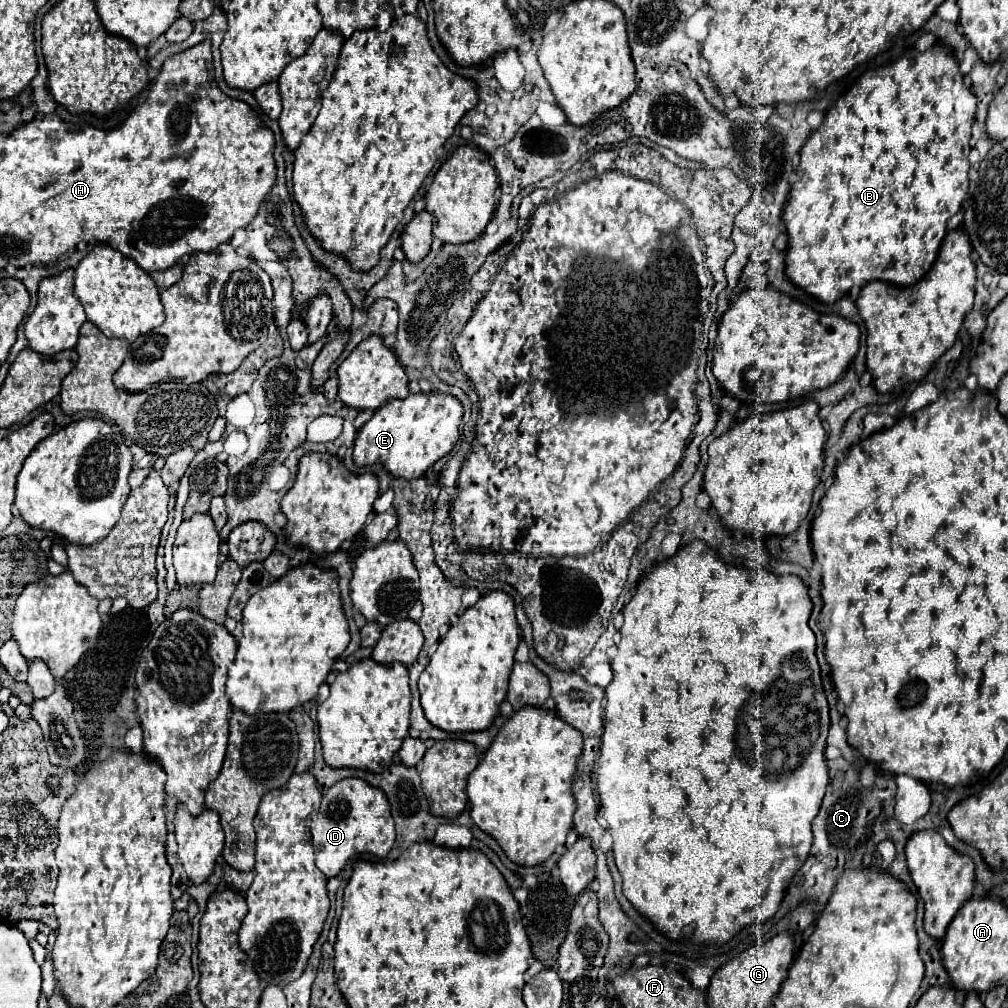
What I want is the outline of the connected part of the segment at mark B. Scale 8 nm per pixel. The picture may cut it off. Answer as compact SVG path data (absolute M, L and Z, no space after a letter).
M936 43L925 53L908 52L903 57L895 60L891 65L879 67L871 73L865 73L851 89L847 95L839 97L837 103L827 111L825 121L819 131L811 133L807 143L801 149L801 165L797 169L795 183L791 185L791 195L787 201L787 207L783 211L783 223L787 227L787 237L789 237L789 247L787 247L787 257L785 257L785 275L787 279L797 285L799 289L807 291L811 297L825 305L833 305L837 299L845 297L851 287L863 287L869 281L887 281L891 285L907 287L919 281L933 265L939 247L943 243L943 237L947 235L947 223L949 219L961 209L961 203L967 195L969 187L969 139L971 139L971 125L975 117L975 105L977 97L973 95L971 89L963 85L963 75L959 73L959 65L955 65L955 59L950 51L942 44Z

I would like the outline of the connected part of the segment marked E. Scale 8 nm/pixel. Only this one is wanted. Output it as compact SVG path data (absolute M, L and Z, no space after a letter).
M417 393L395 399L375 411L371 421L357 433L353 461L359 467L381 463L393 477L417 479L427 473L441 457L445 457L459 439L459 423L463 417L461 403L443 393Z

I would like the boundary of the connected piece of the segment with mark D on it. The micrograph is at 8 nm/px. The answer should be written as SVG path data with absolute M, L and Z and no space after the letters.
M345 779L323 793L321 809L311 821L311 841L317 853L317 867L327 879L337 877L351 855L371 853L385 857L395 843L395 823L383 791L367 785L361 779Z

